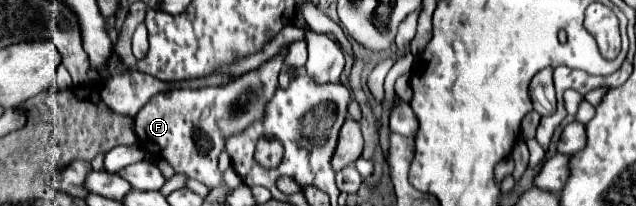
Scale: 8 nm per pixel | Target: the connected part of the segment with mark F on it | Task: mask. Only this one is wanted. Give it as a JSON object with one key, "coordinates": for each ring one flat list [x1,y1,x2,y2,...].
{"coordinates":[[282,48,272,60,264,62,258,70,250,70,220,88,172,88,156,94,134,118,138,140,146,150,158,152,164,160,168,160,176,172,184,172,188,178,196,178,210,188,220,186,222,174,216,166,218,154,224,150,224,142,230,134,244,130,250,122,260,118,258,106,262,106,264,114,264,104,274,96,278,86,284,54,286,48]]}

